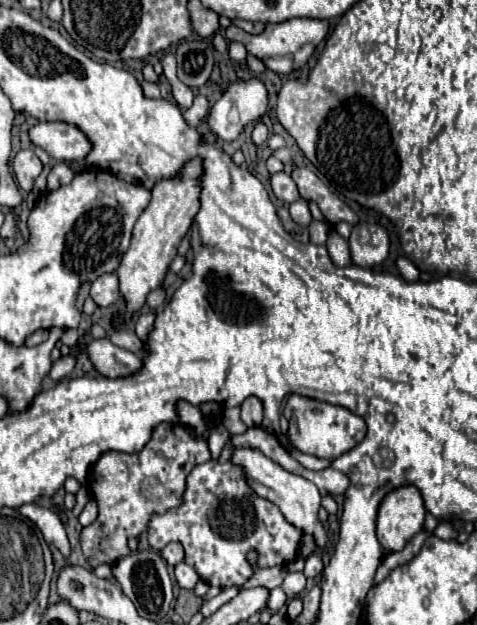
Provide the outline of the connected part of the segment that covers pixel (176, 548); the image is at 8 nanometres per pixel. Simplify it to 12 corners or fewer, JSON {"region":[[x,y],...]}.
{"region":[[169,542],[161,556],[169,566],[183,560],[183,546],[179,542]]}

